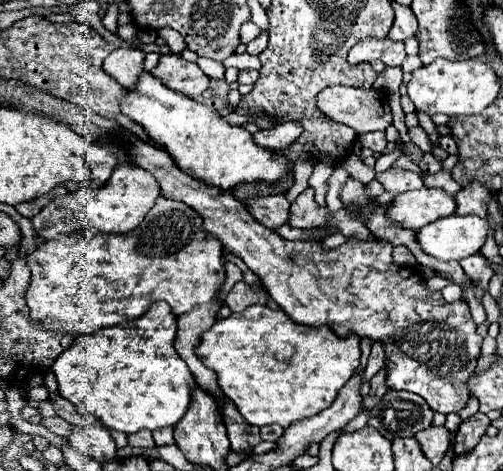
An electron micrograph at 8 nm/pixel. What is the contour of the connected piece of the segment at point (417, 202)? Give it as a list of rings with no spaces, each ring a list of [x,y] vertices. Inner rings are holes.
[[[420,188],[414,192],[398,194],[386,208],[386,216],[396,226],[410,230],[418,230],[424,224],[430,224],[454,212],[456,212],[456,200],[450,198],[444,190],[436,188]]]

